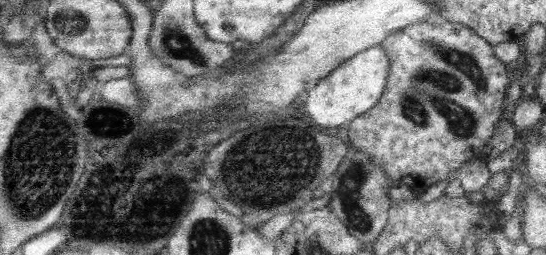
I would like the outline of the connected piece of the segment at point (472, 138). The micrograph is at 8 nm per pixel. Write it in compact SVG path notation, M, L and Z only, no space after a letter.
M437 17L431 21L417 22L411 25L406 25L403 29L390 33L380 43L380 46L385 50L385 53L390 59L386 86L381 94L376 106L373 106L368 112L357 116L355 120L351 120L349 125L348 140L353 145L354 150L361 151L367 154L371 160L383 164L387 176L391 181L400 181L401 185L406 185L414 189L417 195L421 194L424 189L431 185L436 185L440 182L451 182L455 178L455 172L461 168L461 165L469 162L473 157L483 157L483 148L489 144L491 136L495 133L495 128L498 126L498 121L504 117L505 105L513 99L513 96L508 92L510 80L507 76L507 69L500 59L497 59L494 54L494 49L490 43L487 43L482 37L479 37L470 27L466 25L447 21L445 18Z

